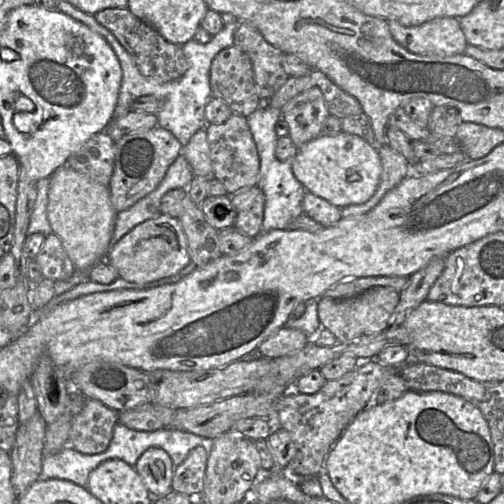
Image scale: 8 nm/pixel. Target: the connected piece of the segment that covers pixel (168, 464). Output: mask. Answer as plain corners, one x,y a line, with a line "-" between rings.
150,447
142,453
135,469
153,498
166,495
172,490
174,465
162,448

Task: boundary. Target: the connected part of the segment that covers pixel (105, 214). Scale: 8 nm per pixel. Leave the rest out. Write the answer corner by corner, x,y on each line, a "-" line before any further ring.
67,165
57,168
50,176
47,218
53,234
60,238
74,268
79,272
88,272
106,260
116,217
108,186
93,181

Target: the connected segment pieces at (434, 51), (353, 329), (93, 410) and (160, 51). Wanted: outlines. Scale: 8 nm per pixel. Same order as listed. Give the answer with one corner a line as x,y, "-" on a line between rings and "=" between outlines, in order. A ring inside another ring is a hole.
438,17
417,26
404,26
386,20
394,40
420,55
453,56
464,54
468,42
455,17
=
372,287
349,299
321,297
317,314
322,328
329,330
340,343
351,343
364,337
375,336
386,330
400,301
400,293
389,287
=
87,398
82,410
73,419
70,446
87,455
104,452
113,437
118,414
101,401
=
109,8
93,16
131,55
142,75
153,77
159,82
170,82
181,78
188,70
182,46
168,42
153,27
134,16
128,8

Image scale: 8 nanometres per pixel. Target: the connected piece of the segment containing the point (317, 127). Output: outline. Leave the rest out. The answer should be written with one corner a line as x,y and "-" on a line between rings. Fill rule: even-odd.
313,87
290,99
282,110
282,118
289,127
289,137
297,148
322,134
322,127
330,115
321,90

